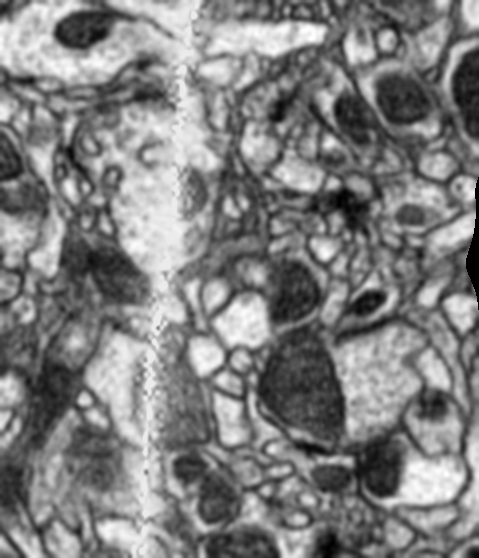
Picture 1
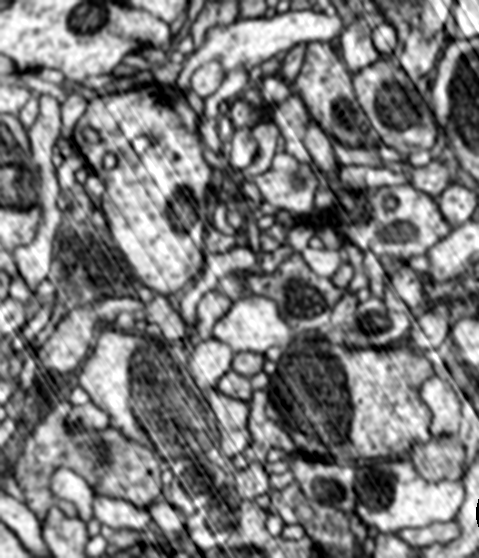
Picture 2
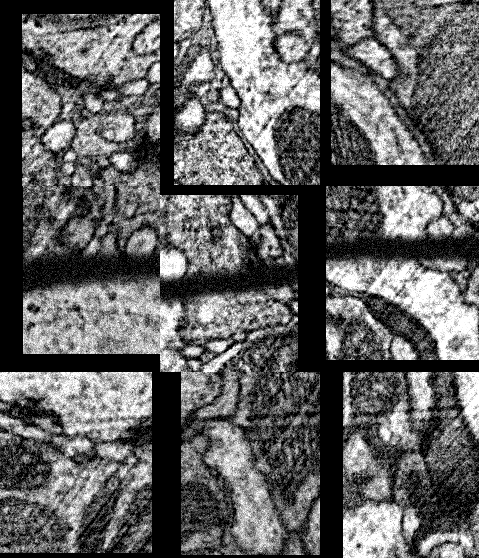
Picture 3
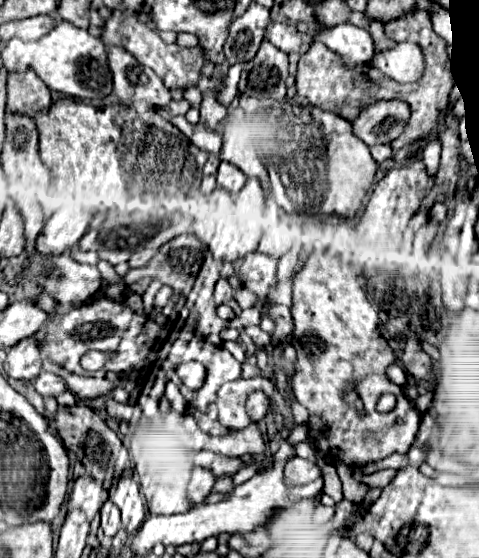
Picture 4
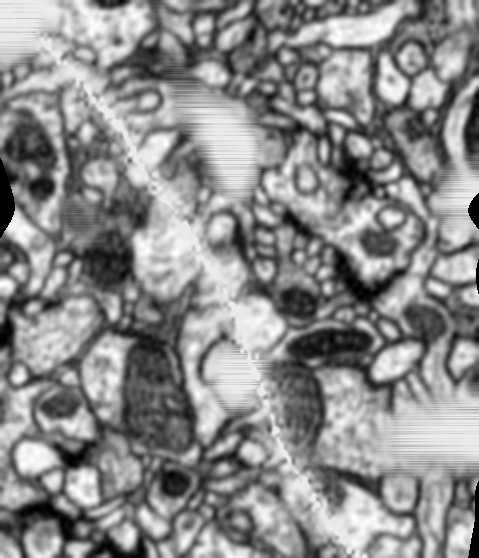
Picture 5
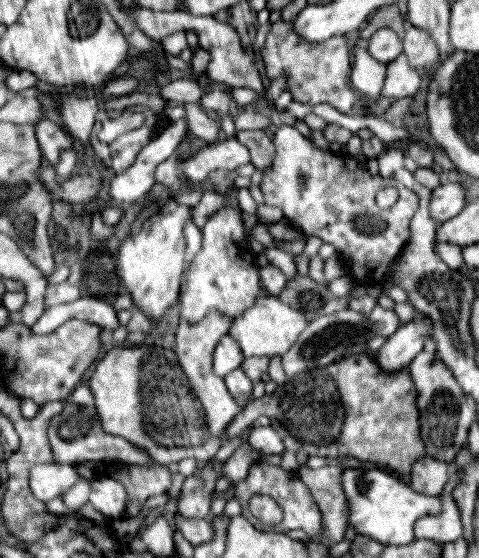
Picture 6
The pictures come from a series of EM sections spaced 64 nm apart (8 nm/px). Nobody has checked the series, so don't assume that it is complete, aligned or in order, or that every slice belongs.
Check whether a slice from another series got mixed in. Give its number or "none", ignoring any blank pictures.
3

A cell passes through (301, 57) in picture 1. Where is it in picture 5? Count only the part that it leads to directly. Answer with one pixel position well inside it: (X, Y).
(306, 78)

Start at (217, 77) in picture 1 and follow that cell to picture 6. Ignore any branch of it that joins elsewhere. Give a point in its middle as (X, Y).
(185, 90)

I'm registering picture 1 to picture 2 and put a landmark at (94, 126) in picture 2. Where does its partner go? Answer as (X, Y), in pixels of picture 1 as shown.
(94, 138)

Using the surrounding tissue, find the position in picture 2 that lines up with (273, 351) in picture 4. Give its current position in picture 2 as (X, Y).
(220, 204)

